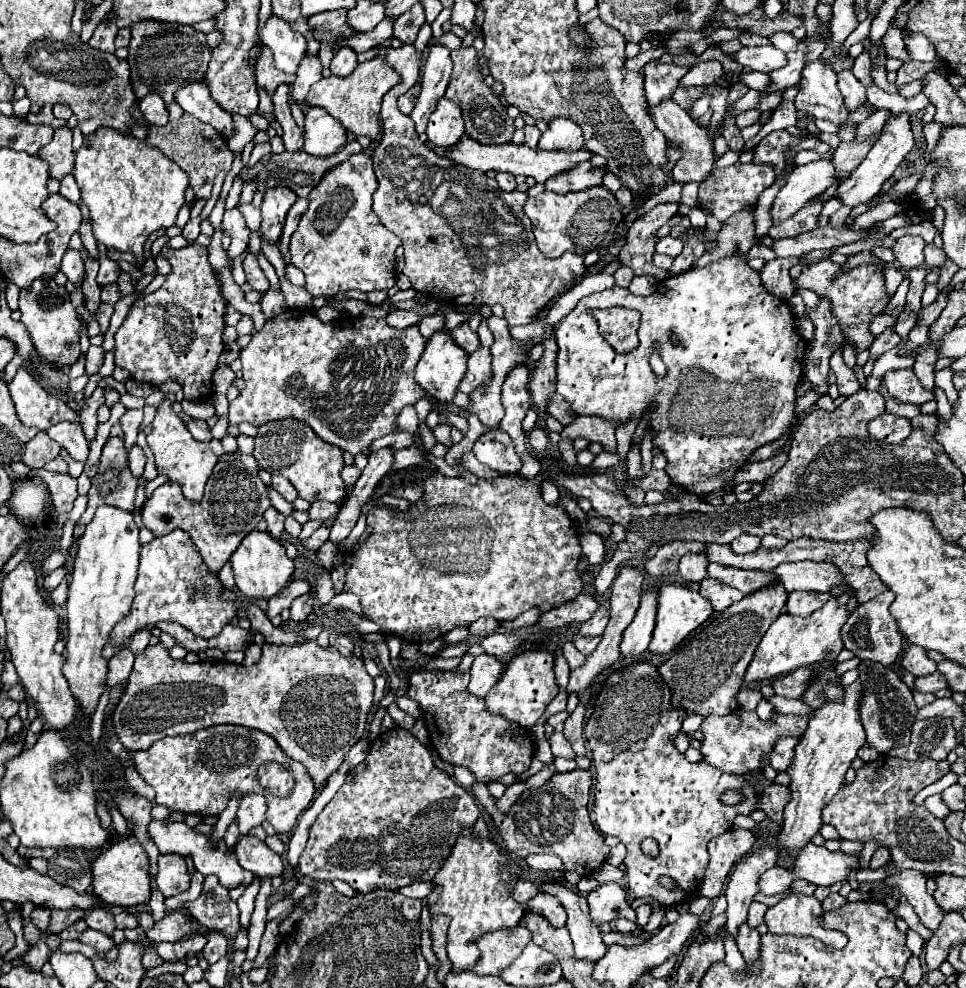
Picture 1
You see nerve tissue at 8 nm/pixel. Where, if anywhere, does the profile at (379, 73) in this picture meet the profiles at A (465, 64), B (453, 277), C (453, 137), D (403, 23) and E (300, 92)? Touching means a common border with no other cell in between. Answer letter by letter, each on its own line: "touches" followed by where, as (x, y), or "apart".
A: apart
B: touches (387, 91)
C: apart
D: apart
E: touches (310, 88)

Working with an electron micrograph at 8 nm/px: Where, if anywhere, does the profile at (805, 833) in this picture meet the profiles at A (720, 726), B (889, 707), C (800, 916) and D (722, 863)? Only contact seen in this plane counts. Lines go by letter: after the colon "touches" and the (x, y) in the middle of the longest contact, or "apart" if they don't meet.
A: touches (805, 729)
B: touches (859, 709)
C: apart
D: apart

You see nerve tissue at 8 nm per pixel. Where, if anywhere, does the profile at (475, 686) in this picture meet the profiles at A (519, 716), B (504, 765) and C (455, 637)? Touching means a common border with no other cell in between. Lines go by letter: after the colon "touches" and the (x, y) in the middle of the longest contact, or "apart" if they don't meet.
A: touches (497, 681)
B: touches (469, 691)
C: apart

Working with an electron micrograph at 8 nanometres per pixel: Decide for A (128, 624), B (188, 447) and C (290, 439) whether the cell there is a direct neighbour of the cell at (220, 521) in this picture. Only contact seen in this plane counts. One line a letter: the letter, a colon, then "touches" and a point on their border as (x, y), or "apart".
A: touches (193, 544)
B: touches (203, 489)
C: touches (255, 459)

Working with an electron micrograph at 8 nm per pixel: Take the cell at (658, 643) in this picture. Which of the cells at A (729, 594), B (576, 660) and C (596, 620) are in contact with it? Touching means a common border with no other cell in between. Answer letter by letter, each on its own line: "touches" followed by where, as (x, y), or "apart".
A: touches (707, 598)
B: apart
C: apart

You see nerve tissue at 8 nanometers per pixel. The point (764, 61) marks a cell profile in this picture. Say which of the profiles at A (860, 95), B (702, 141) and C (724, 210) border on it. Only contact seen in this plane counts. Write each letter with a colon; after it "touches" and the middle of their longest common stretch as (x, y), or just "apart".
A: apart
B: apart
C: apart

